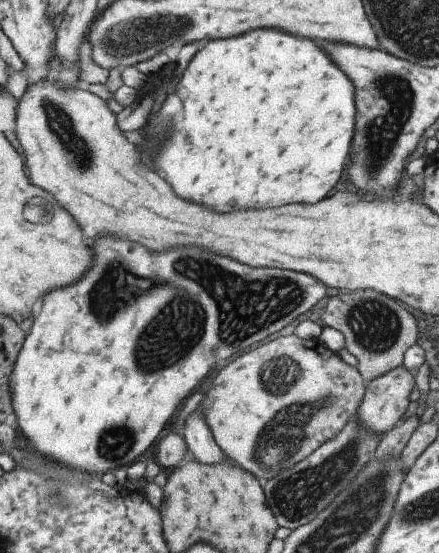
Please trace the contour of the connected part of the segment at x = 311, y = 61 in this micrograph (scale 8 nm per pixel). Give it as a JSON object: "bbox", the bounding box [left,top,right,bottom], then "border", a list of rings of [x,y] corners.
{"bbox":[137,29,353,214],"border":[[[257,29],[235,39],[205,42],[204,48],[194,53],[188,62],[174,92],[169,92],[164,97],[156,112],[146,119],[144,128],[137,131],[142,131],[142,161],[148,162],[151,169],[161,173],[163,181],[169,181],[177,197],[210,209],[216,214],[226,214],[235,209],[279,208],[279,205],[284,206],[285,203],[317,203],[327,196],[344,170],[349,139],[353,133],[353,115],[353,87],[349,79],[319,51],[313,41],[281,35],[281,31],[273,29]]]}

